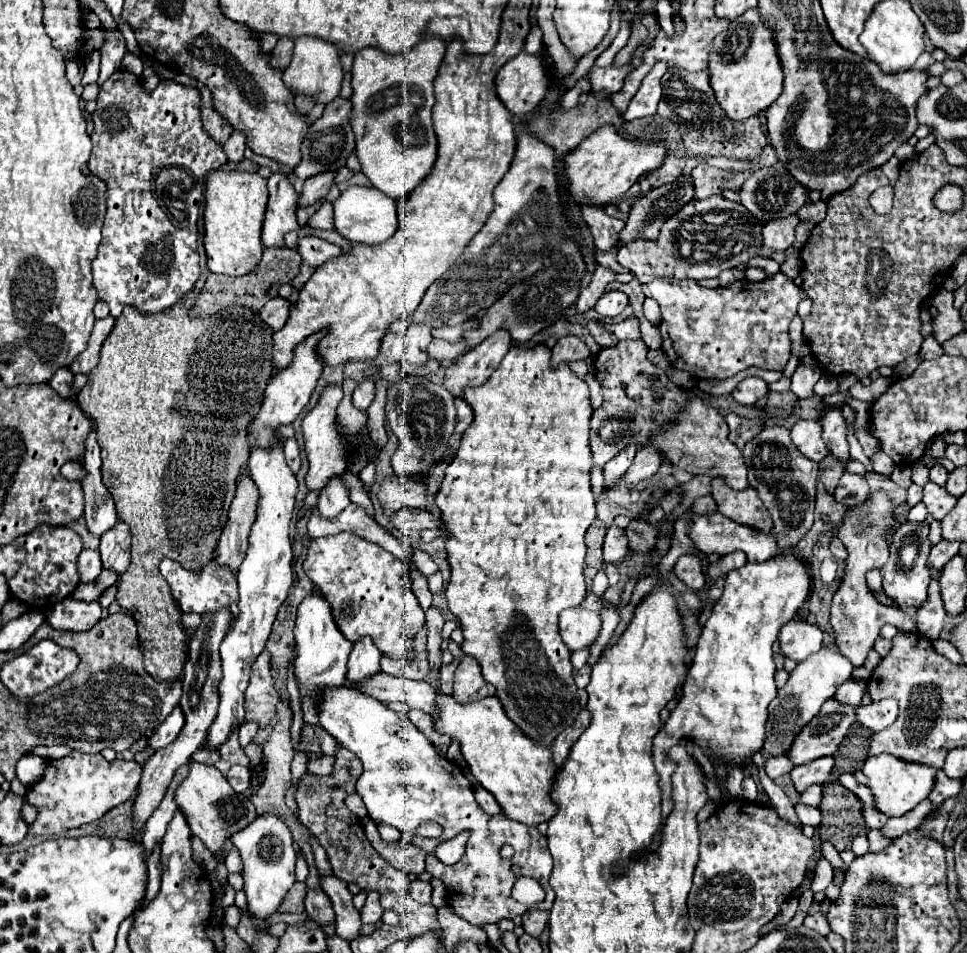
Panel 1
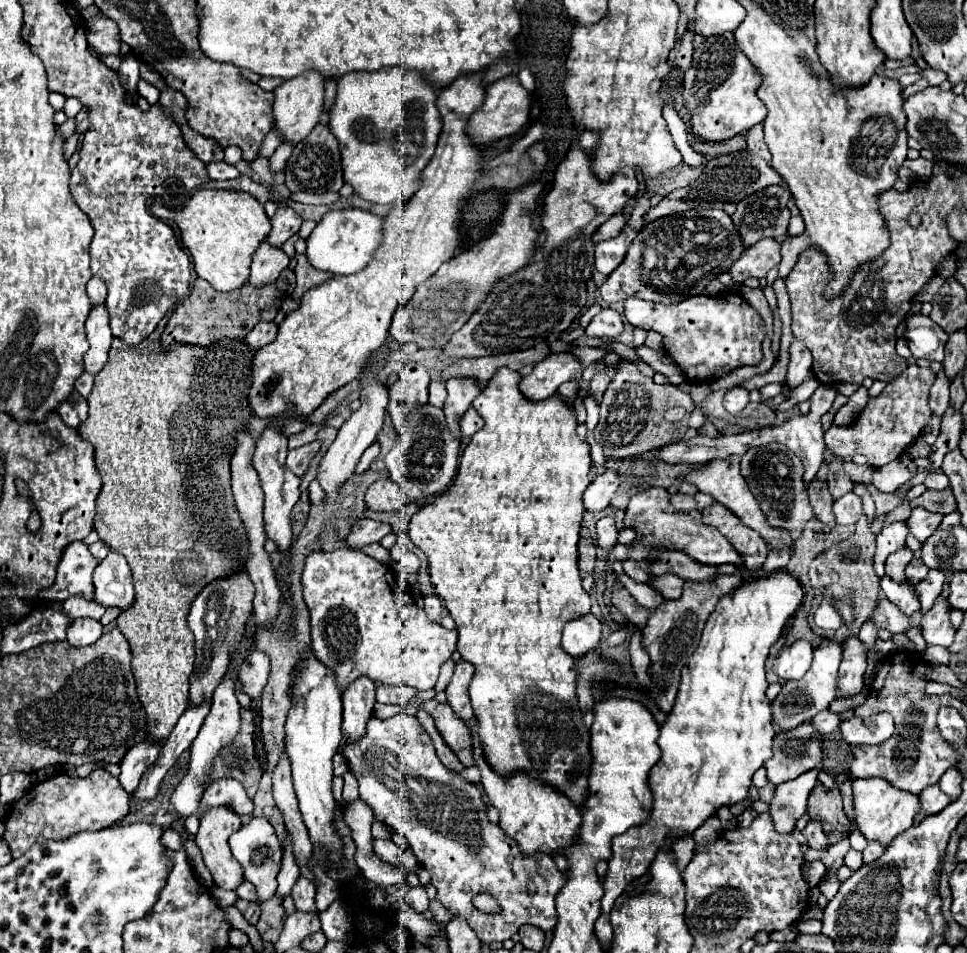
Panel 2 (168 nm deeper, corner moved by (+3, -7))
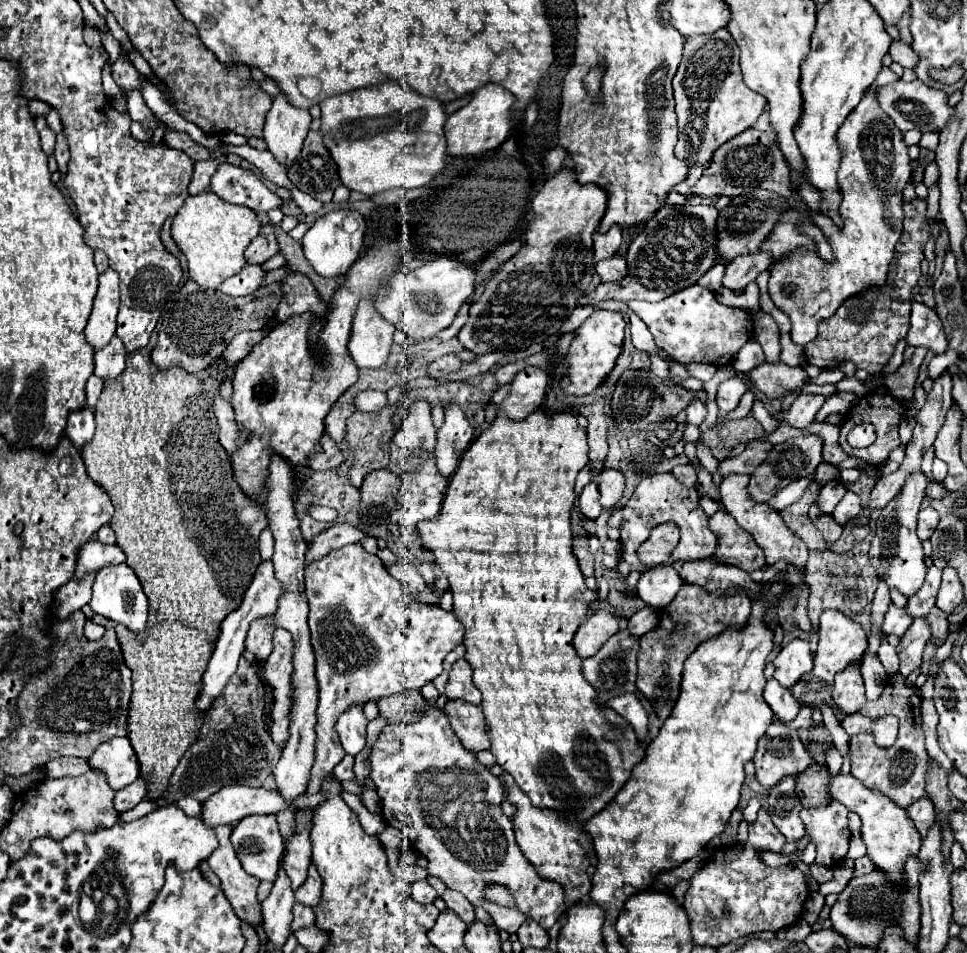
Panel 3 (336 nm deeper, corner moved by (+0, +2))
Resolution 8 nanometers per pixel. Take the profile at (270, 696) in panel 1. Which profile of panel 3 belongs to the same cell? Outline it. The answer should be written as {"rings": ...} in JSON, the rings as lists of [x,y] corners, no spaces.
{"rings":[[[273,618],[253,620],[247,632],[245,648],[255,654],[257,662],[265,662],[265,658],[269,658],[271,654],[271,632],[273,632]]]}

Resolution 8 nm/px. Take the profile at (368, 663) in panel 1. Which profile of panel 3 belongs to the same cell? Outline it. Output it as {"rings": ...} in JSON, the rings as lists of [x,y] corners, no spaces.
{"rings":[[[353,704],[353,708],[345,710],[335,724],[335,730],[341,738],[341,746],[347,754],[357,756],[363,748],[365,748],[365,740],[367,740],[367,718],[363,714],[363,704]]]}

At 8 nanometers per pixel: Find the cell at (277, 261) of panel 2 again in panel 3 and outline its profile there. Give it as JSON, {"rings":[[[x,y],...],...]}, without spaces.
{"rings":[[[245,264],[243,270],[231,278],[227,278],[219,290],[223,290],[227,296],[247,296],[247,294],[253,294],[263,278],[265,278],[265,270],[263,270],[263,264]]]}

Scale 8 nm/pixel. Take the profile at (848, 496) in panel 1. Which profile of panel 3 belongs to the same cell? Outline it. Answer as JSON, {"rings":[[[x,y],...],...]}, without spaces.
{"rings":[[[851,490],[843,496],[843,500],[833,510],[833,518],[839,524],[847,524],[849,520],[857,518],[859,514],[861,514],[861,498],[855,492],[851,492]]]}

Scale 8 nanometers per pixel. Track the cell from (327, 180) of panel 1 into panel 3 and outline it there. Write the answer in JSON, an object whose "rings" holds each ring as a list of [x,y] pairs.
{"rings":[[[269,222],[261,228],[261,234],[247,248],[247,262],[263,262],[279,252],[275,226]]]}

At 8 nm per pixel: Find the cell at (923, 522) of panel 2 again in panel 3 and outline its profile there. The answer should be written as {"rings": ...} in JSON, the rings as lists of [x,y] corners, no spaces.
{"rings":[[[923,508],[919,512],[919,524],[917,524],[917,536],[921,540],[927,540],[931,538],[931,534],[935,532],[937,528],[937,522],[939,522],[939,512],[935,508]]]}

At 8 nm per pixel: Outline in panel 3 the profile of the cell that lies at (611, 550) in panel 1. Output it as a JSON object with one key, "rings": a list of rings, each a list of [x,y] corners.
{"rings":[[[605,468],[599,478],[599,492],[601,492],[601,506],[605,512],[613,512],[615,504],[621,500],[623,496],[623,488],[625,488],[625,480],[623,474],[619,470],[609,470]]]}

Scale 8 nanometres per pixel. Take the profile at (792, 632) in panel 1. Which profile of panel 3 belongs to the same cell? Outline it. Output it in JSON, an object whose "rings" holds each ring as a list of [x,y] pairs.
{"rings":[[[801,638],[791,640],[789,644],[783,646],[773,664],[775,664],[775,678],[785,688],[791,688],[805,672],[813,668],[813,654],[809,650],[809,642]]]}

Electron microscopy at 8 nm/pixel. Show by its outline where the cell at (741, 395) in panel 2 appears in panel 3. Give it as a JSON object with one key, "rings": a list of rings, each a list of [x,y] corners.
{"rings":[[[731,378],[731,380],[725,380],[721,386],[719,386],[719,392],[717,392],[717,406],[721,410],[721,414],[727,414],[731,410],[735,410],[739,406],[739,400],[745,392],[745,384],[737,378]]]}

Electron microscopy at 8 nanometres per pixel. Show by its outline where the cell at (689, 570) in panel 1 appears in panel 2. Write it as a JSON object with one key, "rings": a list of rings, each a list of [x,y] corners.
{"rings":[[[660,575],[660,577],[654,577],[654,581],[650,583],[662,597],[664,601],[674,601],[682,595],[682,585],[684,581],[680,577],[674,577],[674,575]]]}

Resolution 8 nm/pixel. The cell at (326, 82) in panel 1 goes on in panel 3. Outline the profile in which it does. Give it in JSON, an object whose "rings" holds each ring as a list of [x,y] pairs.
{"rings":[[[279,94],[277,98],[273,98],[273,106],[267,112],[267,122],[263,128],[263,138],[269,146],[269,152],[273,152],[273,156],[289,168],[303,148],[309,126],[309,110],[289,104],[287,96]]]}

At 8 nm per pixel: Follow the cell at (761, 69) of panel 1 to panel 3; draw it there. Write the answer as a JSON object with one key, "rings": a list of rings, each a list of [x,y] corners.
{"rings":[[[727,28],[687,38],[681,66],[673,78],[673,92],[679,120],[679,142],[675,146],[675,154],[689,166],[707,166],[713,152],[733,136],[751,128],[767,104],[761,94],[753,92],[743,82],[739,48]]]}

